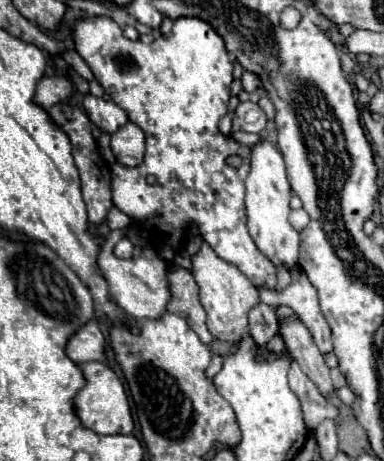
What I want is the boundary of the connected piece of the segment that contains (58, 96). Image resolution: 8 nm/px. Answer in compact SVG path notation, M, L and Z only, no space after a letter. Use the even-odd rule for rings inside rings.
M57 74L57 76L45 76L37 84L35 92L35 104L41 106L43 110L49 110L53 104L67 100L71 96L71 82L69 78Z

